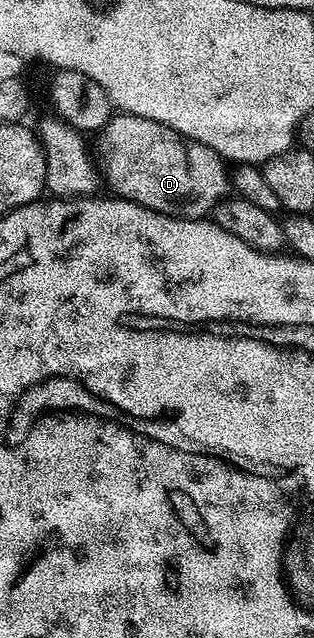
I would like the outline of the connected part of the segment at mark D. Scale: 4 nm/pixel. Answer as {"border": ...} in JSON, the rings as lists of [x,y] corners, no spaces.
{"border":[[[118,112],[111,117],[110,123],[102,129],[97,138],[98,146],[102,149],[100,162],[105,177],[107,174],[114,185],[113,193],[152,212],[188,220],[209,219],[231,193],[228,172],[226,176],[228,166],[220,155],[212,153],[206,146],[197,147],[200,161],[206,162],[210,158],[210,174],[214,177],[214,182],[197,182],[194,179],[194,170],[190,167],[191,147],[187,139],[156,120]]]}

